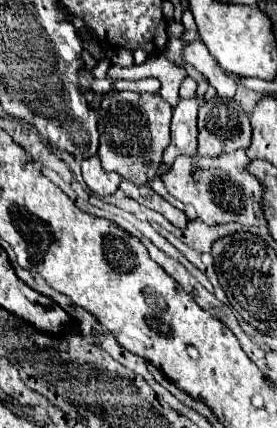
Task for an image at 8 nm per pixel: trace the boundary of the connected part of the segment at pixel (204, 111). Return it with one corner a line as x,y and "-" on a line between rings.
217,96
199,108
199,154
201,156
221,156
225,152
235,152
239,148
247,150
251,144
251,124
249,112
245,112
233,98
225,100

